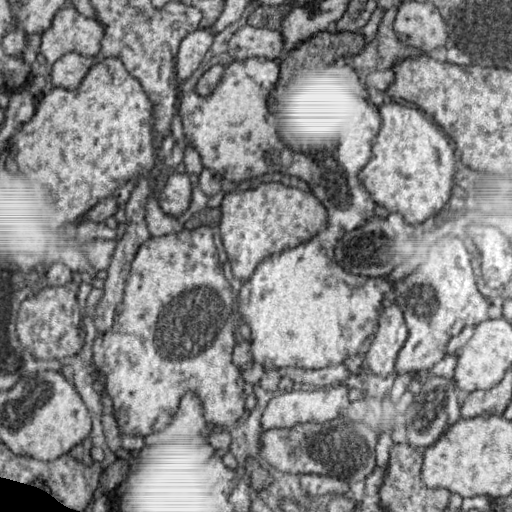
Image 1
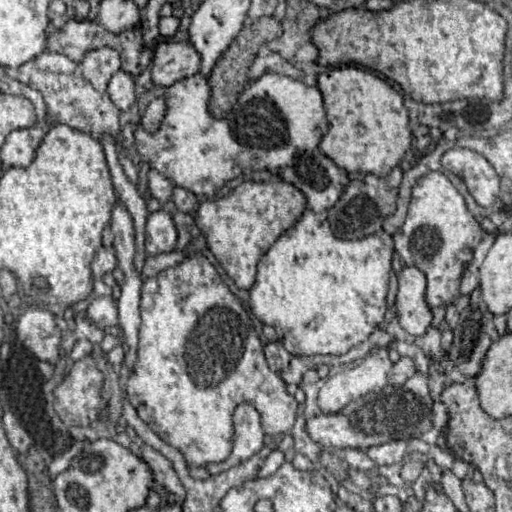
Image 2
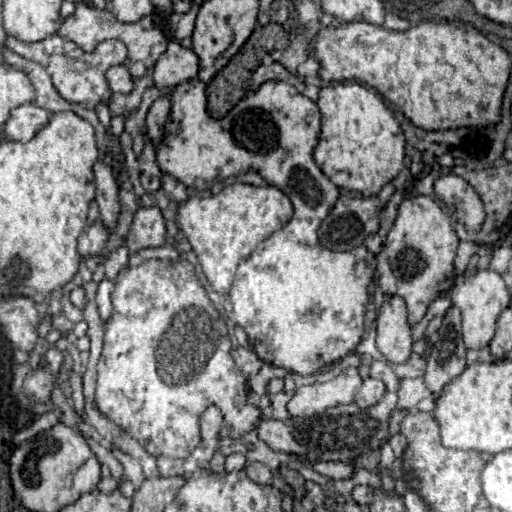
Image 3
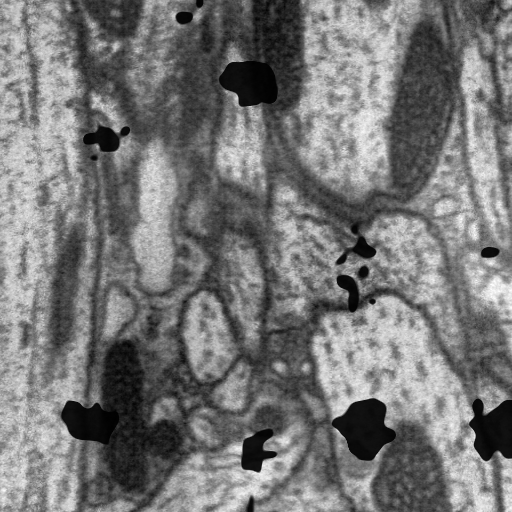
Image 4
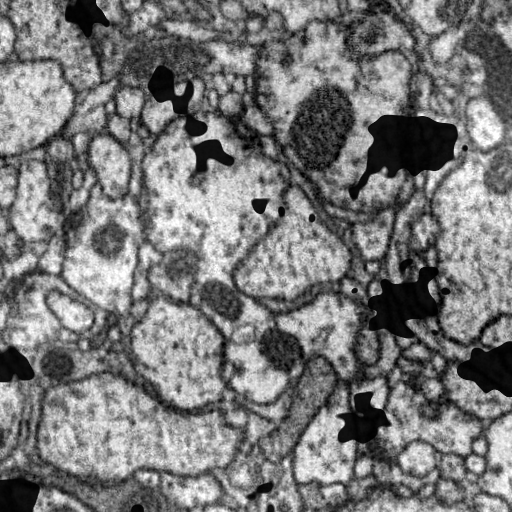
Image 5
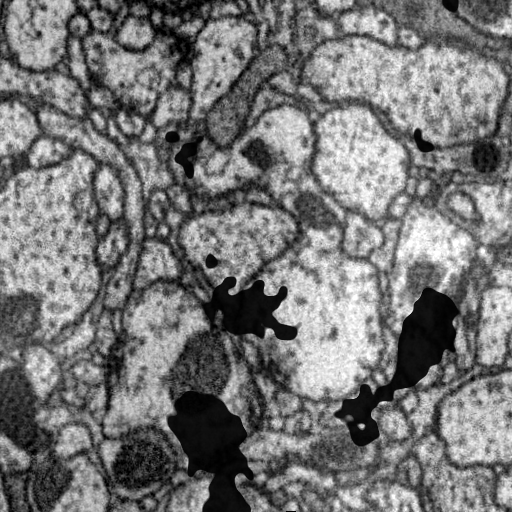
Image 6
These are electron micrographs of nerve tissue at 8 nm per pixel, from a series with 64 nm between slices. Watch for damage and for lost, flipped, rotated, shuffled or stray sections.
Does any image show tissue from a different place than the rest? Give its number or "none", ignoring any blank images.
4

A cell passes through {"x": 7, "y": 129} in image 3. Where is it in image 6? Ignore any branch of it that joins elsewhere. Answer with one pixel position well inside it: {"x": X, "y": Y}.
{"x": 45, "y": 152}

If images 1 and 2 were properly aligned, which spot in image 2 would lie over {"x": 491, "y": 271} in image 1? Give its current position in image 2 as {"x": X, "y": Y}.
{"x": 480, "y": 192}

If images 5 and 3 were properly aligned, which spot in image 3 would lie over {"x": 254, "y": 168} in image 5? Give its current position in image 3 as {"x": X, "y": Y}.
{"x": 257, "y": 316}

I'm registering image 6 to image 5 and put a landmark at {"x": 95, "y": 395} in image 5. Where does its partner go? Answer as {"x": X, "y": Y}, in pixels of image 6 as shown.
{"x": 448, "y": 125}

